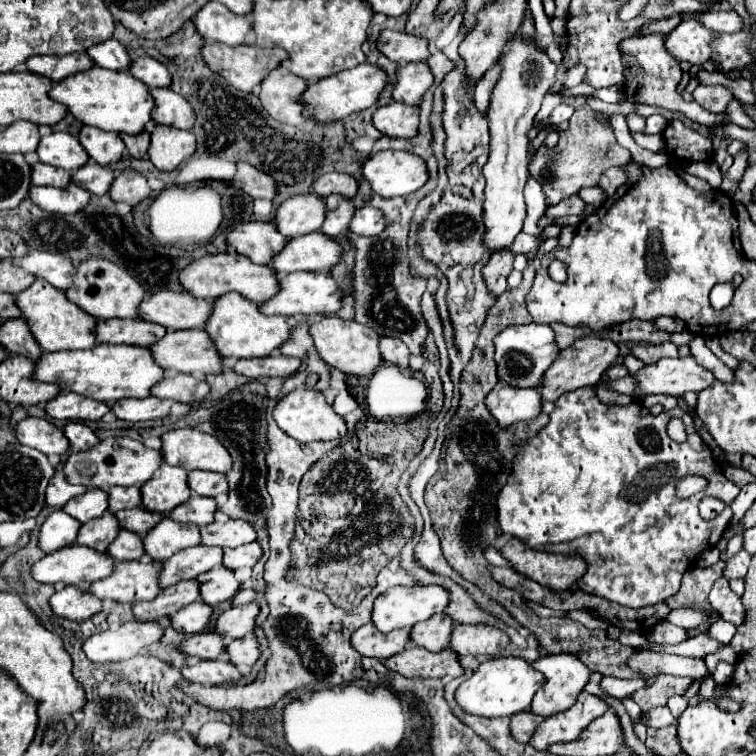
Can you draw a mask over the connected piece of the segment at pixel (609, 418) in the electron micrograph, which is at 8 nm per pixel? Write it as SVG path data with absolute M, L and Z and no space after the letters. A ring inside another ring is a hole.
M594 386L562 394L554 406L548 426L538 434L538 444L534 444L532 438L532 442L524 446L522 454L516 456L514 470L506 486L498 494L496 506L500 530L518 536L534 550L580 554L588 564L588 572L578 582L578 588L588 594L596 594L630 608L664 602L678 592L684 572L704 550L718 544L730 524L730 508L724 508L724 512L714 520L702 520L698 516L700 498L716 496L728 506L738 496L740 488L722 476L712 452L696 434L694 418L678 406L652 416L640 400L632 400L628 406L600 402ZM672 416L684 420L688 440L682 444L670 440L666 434L666 424ZM688 474L704 476L708 486L706 490L680 500L676 498L676 484Z

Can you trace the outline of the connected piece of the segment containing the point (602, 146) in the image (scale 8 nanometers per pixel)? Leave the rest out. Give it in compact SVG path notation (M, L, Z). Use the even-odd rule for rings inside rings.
M590 106L578 108L570 118L568 128L558 134L560 134L558 144L554 148L540 144L534 162L530 164L530 172L542 184L550 206L558 204L564 198L570 198L582 188L596 186L600 176L610 166L624 166L632 160L632 154L616 142L616 136L612 134L610 118L608 116L600 118L598 112L594 112Z

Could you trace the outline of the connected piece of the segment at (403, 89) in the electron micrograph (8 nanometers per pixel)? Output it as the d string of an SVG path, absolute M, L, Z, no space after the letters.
M410 62L398 68L398 82L394 86L392 98L396 102L418 106L426 90L432 86L432 82L434 82L434 76L426 62Z

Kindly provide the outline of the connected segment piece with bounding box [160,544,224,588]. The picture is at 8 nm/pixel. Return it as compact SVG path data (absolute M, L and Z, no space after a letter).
M194 546L180 550L172 558L164 562L164 570L160 574L160 586L168 588L180 580L198 578L198 574L212 570L214 566L222 564L224 550L220 546Z

